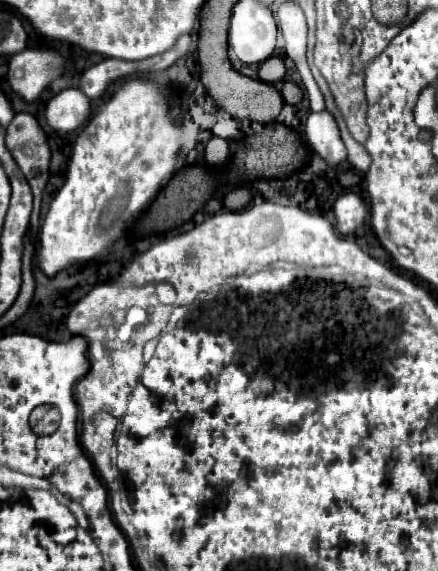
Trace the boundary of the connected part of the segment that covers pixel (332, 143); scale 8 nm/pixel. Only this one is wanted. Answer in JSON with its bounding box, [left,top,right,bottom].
[305,110,347,166]

